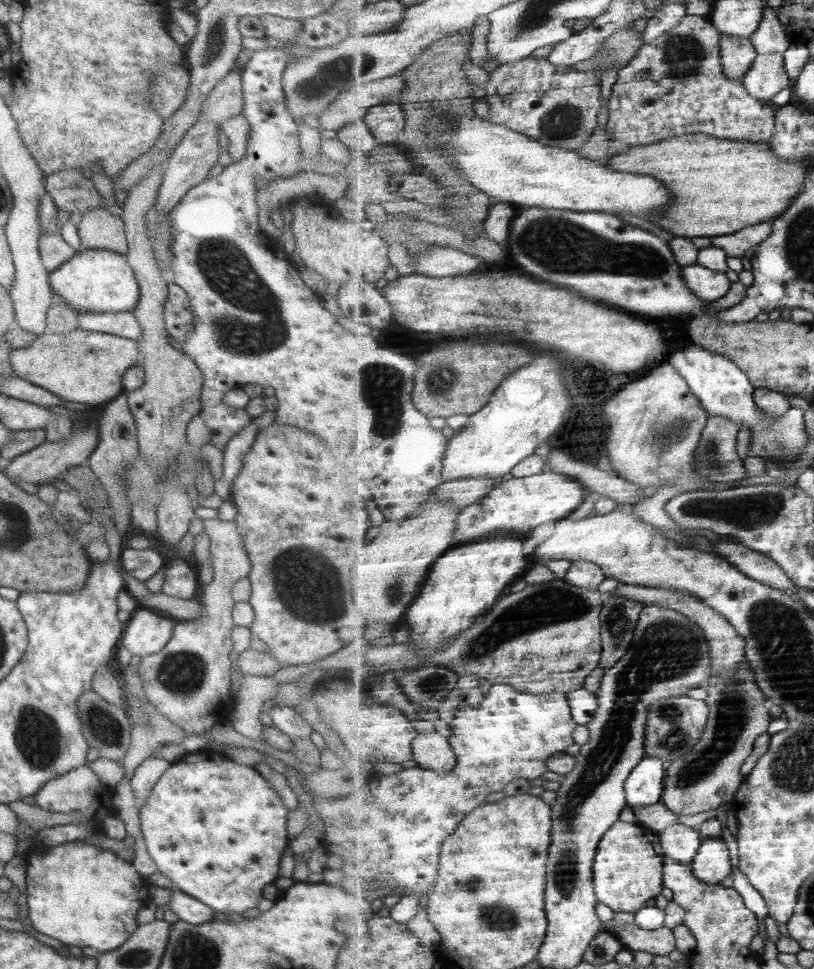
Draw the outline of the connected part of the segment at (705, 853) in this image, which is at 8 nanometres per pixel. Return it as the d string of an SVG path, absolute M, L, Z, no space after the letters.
M714 837L704 838L693 867L696 874L711 885L720 885L724 878L732 876L734 864L726 840Z

